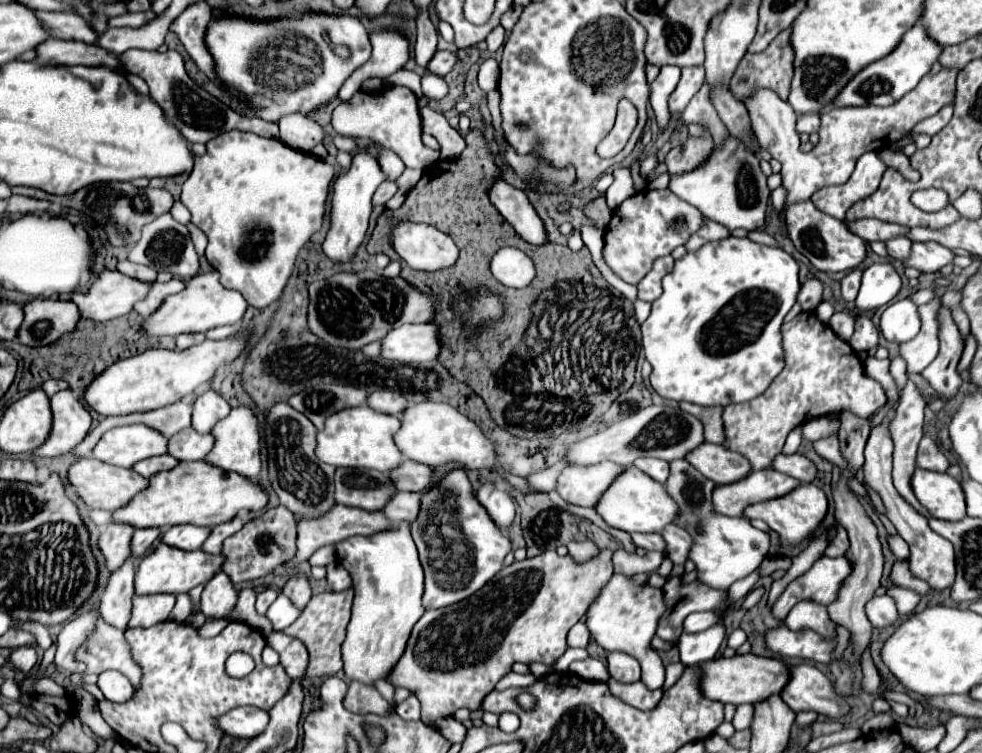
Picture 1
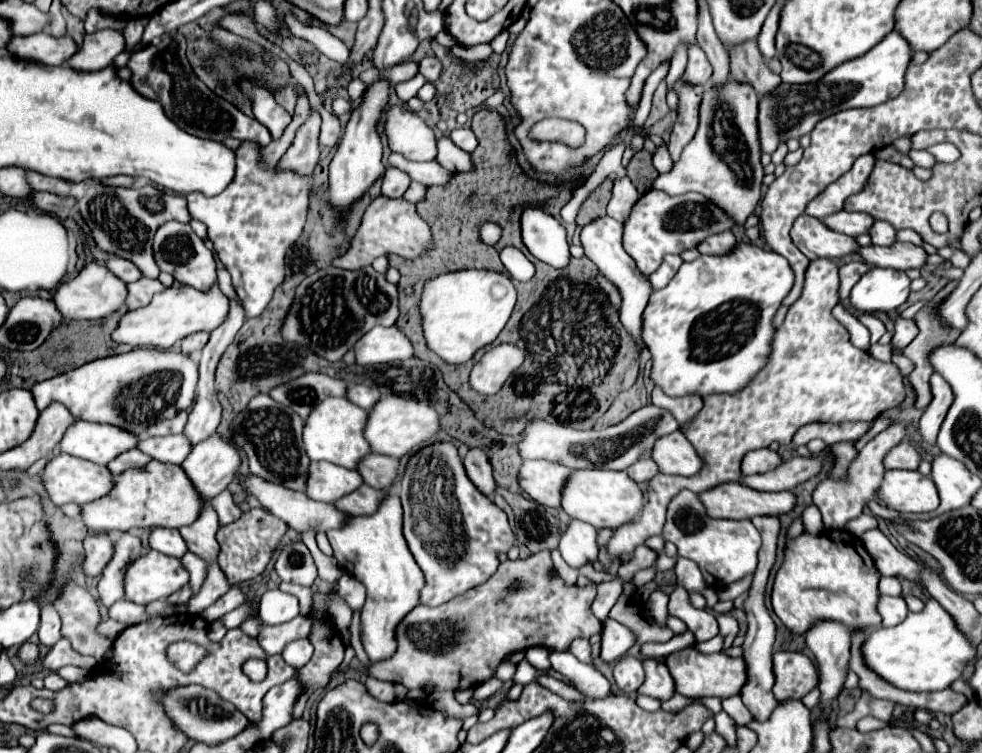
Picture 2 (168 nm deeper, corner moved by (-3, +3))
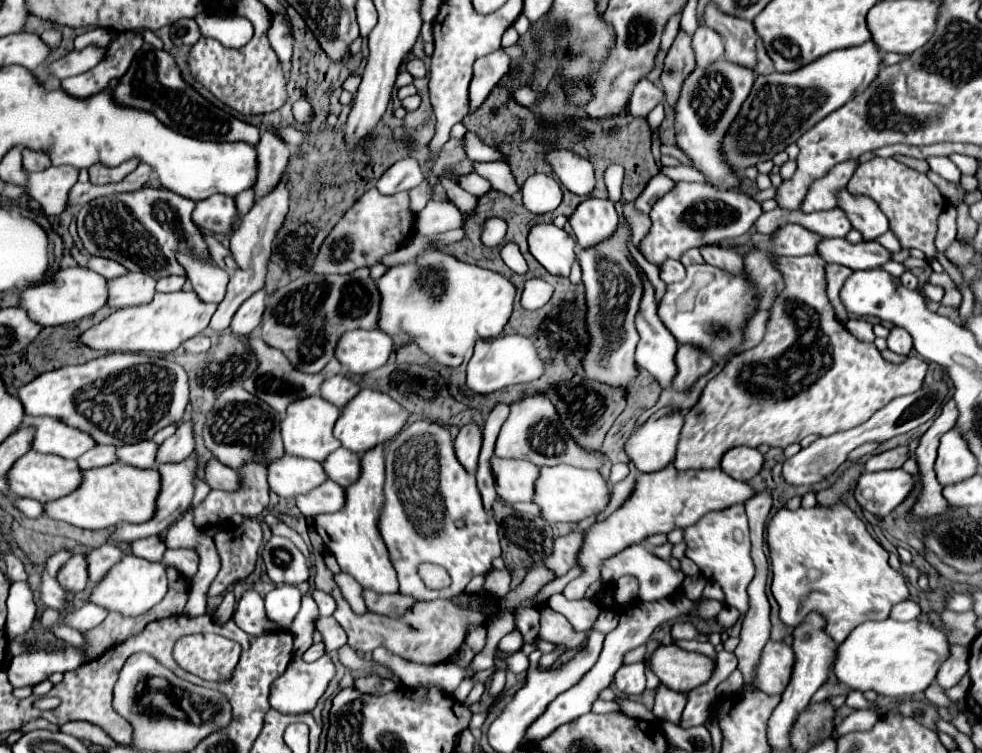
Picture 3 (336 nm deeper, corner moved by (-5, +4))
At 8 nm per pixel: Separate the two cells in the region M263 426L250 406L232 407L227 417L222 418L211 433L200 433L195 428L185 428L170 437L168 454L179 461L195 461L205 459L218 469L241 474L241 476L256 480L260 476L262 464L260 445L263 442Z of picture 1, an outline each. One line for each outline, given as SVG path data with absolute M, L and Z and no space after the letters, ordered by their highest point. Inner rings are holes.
M250 406L232 407L227 417L222 418L211 430L215 437L215 446L204 459L218 469L241 474L241 476L256 480L260 476L262 464L260 445L263 440L263 426Z
M185 428L170 437L168 454L179 461L203 460L215 446L211 433L200 433L195 428Z

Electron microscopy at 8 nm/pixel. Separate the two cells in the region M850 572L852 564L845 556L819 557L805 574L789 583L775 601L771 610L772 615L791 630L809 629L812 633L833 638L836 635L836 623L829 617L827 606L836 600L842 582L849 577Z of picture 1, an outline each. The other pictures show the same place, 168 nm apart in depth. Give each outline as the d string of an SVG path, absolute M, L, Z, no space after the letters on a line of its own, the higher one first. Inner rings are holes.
M821 556L813 566L790 582L772 607L772 615L783 621L793 606L802 600L812 600L828 606L837 598L842 582L845 581L852 564L845 556Z
M802 600L795 604L781 622L791 630L809 629L827 638L836 635L836 623L829 617L827 606L812 600Z

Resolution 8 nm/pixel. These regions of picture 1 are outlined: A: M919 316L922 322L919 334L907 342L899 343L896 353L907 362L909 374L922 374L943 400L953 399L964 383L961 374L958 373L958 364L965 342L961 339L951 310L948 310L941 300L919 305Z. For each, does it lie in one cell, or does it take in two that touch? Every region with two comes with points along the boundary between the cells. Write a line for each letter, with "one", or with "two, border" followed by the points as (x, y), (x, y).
A: two, border (941, 302), (937, 308), (937, 339), (939, 349), (936, 356), (922, 370), (922, 373)

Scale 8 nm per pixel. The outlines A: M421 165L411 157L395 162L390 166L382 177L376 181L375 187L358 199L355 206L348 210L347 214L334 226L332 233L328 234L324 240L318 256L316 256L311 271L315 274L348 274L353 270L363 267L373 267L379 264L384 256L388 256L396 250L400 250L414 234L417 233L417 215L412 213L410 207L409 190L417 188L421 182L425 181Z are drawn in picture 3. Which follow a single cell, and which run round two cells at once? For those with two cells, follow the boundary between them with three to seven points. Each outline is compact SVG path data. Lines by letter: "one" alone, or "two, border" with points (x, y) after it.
A: two, border (374, 187), (387, 195), (402, 190), (408, 191)

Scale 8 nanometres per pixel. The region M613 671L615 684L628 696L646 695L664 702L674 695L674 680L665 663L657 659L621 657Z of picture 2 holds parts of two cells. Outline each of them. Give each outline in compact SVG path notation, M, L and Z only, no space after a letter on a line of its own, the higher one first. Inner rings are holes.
M631 656L621 657L613 669L615 684L628 696L637 695L638 689L645 681L645 672L642 658Z
M643 658L645 681L637 694L646 695L660 702L668 701L674 695L674 680L665 665L657 659Z

